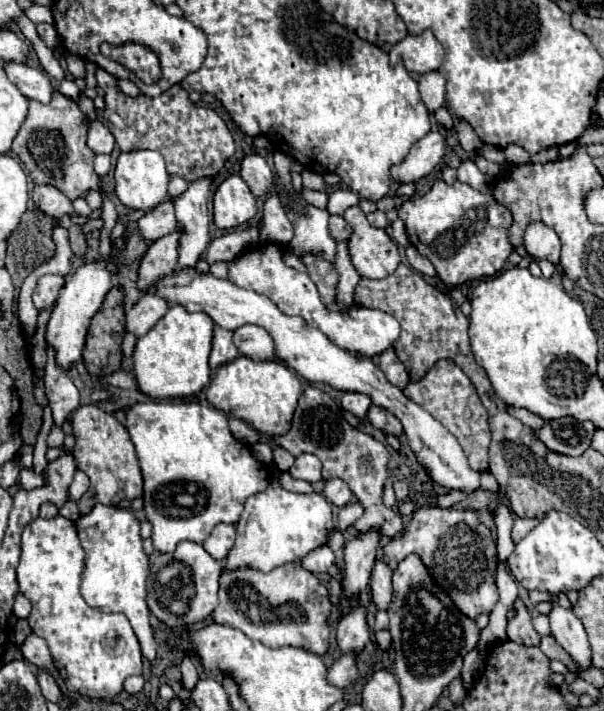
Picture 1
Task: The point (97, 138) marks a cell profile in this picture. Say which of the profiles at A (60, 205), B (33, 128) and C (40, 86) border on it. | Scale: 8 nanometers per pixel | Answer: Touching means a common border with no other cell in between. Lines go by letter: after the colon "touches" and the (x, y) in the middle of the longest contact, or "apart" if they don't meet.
A: apart
B: touches (86, 141)
C: apart

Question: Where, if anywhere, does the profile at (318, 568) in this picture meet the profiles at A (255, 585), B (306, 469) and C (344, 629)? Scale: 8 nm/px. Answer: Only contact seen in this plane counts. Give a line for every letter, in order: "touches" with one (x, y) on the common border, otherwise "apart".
A: touches (310, 571)
B: apart
C: apart

